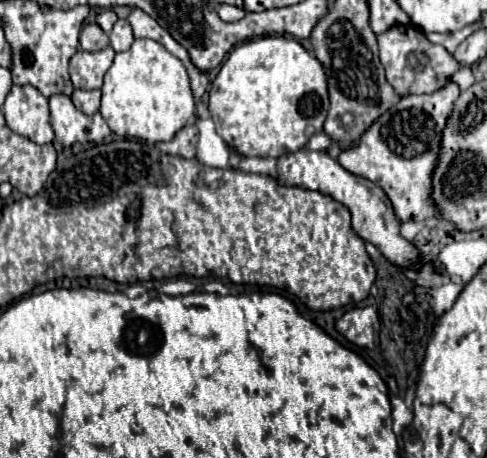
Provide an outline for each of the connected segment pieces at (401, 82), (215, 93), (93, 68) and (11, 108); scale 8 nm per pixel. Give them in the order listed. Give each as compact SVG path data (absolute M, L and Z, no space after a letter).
M399 25L387 29L385 33L379 33L377 45L381 63L387 73L387 81L393 85L399 97L413 93L435 93L441 87L445 87L451 75L459 69L459 63L451 53L447 53L445 47L429 43L425 35L417 31L413 25Z
M257 37L235 47L209 91L209 113L217 135L243 157L279 157L299 151L313 133L323 131L327 109L325 71L293 37Z
M111 47L103 51L77 51L69 61L69 75L75 89L99 89L103 85L103 75L111 67L115 51Z
M13 85L11 93L5 99L3 113L7 125L15 133L39 145L53 141L55 135L49 123L49 103L43 95L39 95L39 91L35 91L35 87Z

